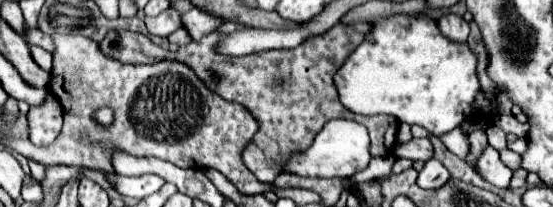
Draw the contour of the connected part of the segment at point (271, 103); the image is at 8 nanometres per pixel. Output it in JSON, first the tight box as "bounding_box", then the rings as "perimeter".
{"bounding_box":[99,23,399,183],"perimeter":[[[337,23],[333,29],[323,33],[321,37],[313,41],[305,41],[305,45],[297,49],[277,49],[277,51],[265,51],[265,53],[253,53],[249,57],[217,57],[213,53],[213,41],[217,37],[223,37],[219,33],[211,33],[201,37],[199,41],[191,41],[183,47],[179,47],[177,53],[171,53],[169,49],[161,49],[157,43],[153,43],[147,35],[133,33],[133,31],[109,31],[105,39],[99,43],[99,49],[105,57],[111,57],[119,63],[131,63],[131,65],[149,65],[157,61],[179,61],[187,65],[209,91],[221,95],[225,101],[233,101],[243,105],[259,123],[257,135],[249,141],[249,145],[241,153],[245,167],[257,177],[259,181],[271,183],[275,173],[273,165],[267,163],[269,157],[293,153],[293,149],[307,149],[315,135],[319,133],[319,127],[323,127],[327,121],[343,117],[359,121],[367,127],[371,137],[371,155],[381,157],[392,152],[396,142],[399,121],[391,121],[389,115],[357,115],[349,113],[339,101],[337,93],[333,89],[333,73],[341,67],[341,61],[357,49],[357,45],[365,39],[369,33],[369,23]]]}

